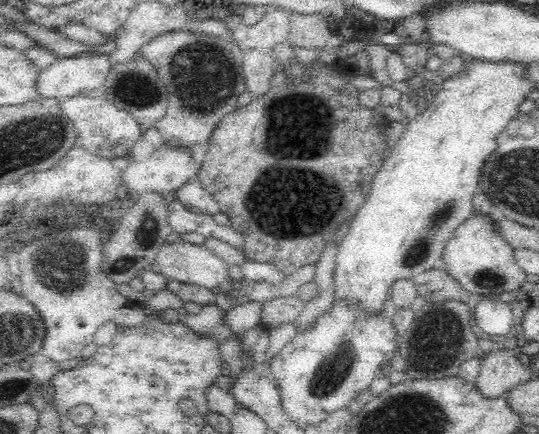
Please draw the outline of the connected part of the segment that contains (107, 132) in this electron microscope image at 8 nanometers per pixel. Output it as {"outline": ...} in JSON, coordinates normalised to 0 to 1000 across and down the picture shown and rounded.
{"outline":[[[189,217],[122,224],[108,235],[119,270],[132,281],[145,309],[145,329],[182,362],[212,366],[239,355],[250,329],[267,311],[245,263],[221,253]]]}

